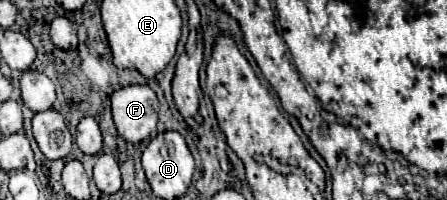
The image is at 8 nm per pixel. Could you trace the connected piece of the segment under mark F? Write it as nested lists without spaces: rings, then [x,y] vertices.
[[[149,85],[119,87],[111,95],[113,121],[125,141],[141,143],[157,127],[159,99]]]

